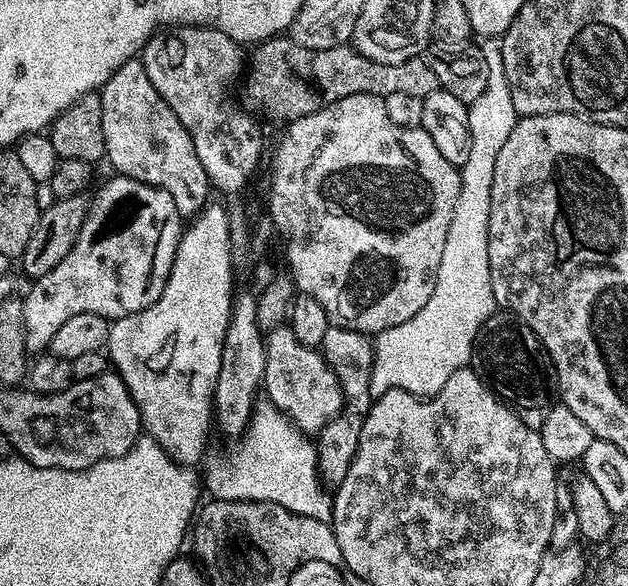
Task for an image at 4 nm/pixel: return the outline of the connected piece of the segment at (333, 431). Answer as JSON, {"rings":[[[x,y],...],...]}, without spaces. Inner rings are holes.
{"rings":[[[329,327],[324,333],[320,352],[338,380],[344,402],[344,408],[323,426],[316,437],[318,472],[321,480],[327,486],[337,487],[340,483],[344,483],[344,475],[348,475],[348,467],[360,443],[362,419],[372,404],[370,391],[370,370],[373,368],[372,341],[367,334],[358,333],[354,329]]]}

